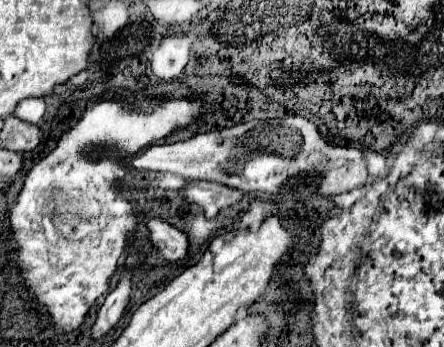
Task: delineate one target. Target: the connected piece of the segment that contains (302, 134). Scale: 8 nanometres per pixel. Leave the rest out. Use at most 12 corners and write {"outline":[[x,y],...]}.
{"outline":[[301,115],[247,121],[143,149],[137,171],[279,195],[369,183],[359,149]]}

